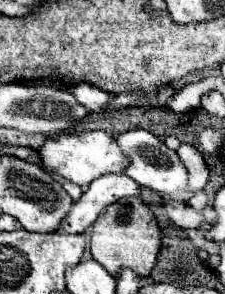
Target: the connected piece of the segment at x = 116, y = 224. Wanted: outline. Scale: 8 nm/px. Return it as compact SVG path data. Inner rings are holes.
M124 197L106 207L92 225L90 249L92 257L110 273L116 275L122 267L134 269L138 275L150 275L162 247L162 233L150 207L140 197Z

